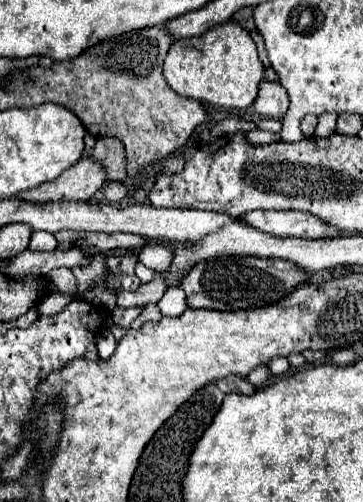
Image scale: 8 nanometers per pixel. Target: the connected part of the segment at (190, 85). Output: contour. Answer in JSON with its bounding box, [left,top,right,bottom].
[164,21,264,109]

